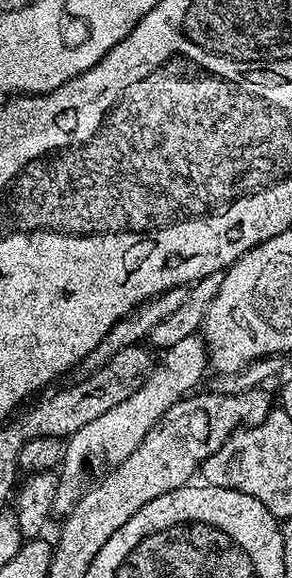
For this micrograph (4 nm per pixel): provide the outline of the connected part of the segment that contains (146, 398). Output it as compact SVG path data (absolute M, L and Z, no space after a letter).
M201 333L191 334L186 336L181 342L174 344L174 346L166 350L161 355L161 362L153 367L151 374L145 382L132 394L128 396L126 400L120 402L117 406L110 408L108 412L102 414L100 418L93 420L89 424L86 424L83 428L80 428L78 432L71 435L67 439L67 450L65 460L59 469L60 483L58 484L57 495L54 498L54 504L52 505L52 511L55 515L65 516L72 510L77 499L83 494L84 483L82 479L86 476L86 468L102 468L101 470L117 466L126 460L130 456L131 452L134 452L135 448L145 439L146 433L157 423L164 412L168 411L175 403L180 402L180 399L190 394L197 386L206 370L209 367L208 361L208 347L204 342L203 335Z

